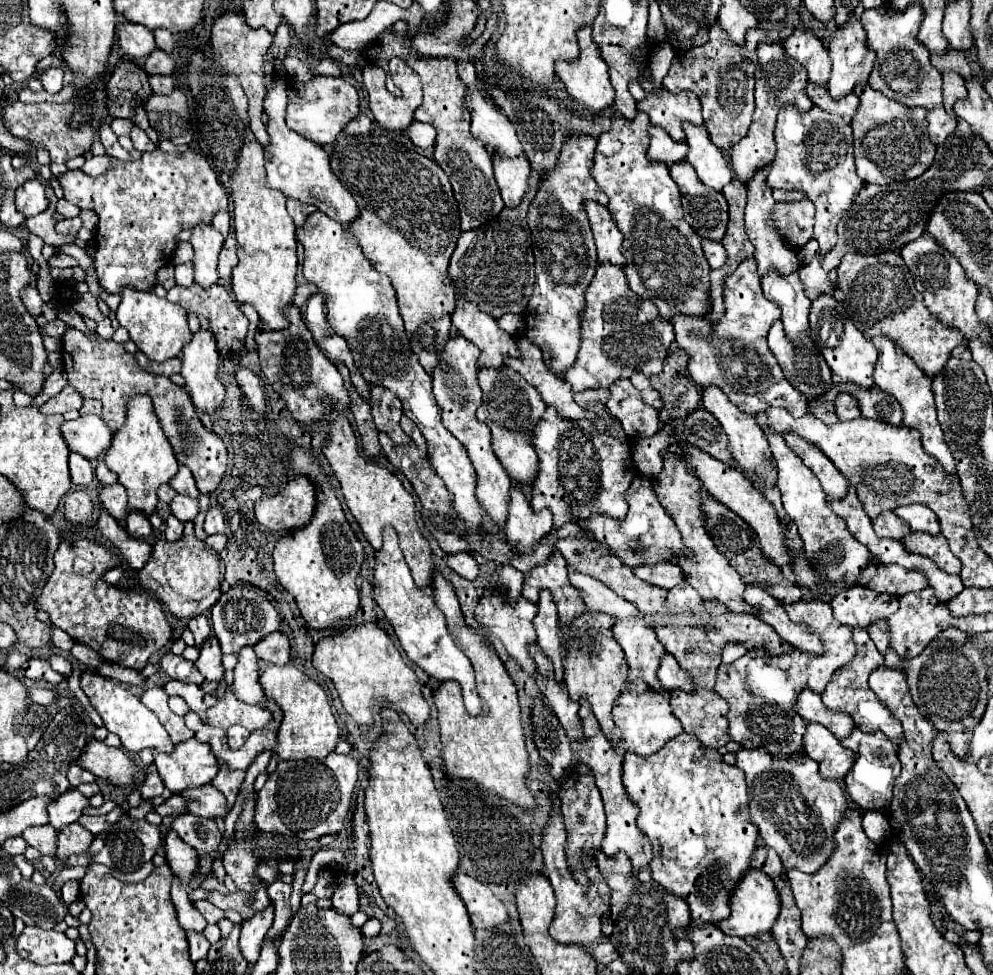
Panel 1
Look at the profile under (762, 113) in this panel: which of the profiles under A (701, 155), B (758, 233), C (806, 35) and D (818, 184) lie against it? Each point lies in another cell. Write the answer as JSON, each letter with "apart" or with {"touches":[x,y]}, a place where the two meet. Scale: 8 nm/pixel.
{"A":{"touches":[730,166]},"B":{"touches":[757,171]},"C":{"touches":[796,60]},"D":{"touches":[775,124]}}

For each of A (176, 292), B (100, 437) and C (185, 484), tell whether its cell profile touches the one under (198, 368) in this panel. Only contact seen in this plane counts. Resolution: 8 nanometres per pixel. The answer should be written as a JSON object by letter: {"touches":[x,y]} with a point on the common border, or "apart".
{"A":{"touches":[215,338]},"B":"apart","C":"apart"}

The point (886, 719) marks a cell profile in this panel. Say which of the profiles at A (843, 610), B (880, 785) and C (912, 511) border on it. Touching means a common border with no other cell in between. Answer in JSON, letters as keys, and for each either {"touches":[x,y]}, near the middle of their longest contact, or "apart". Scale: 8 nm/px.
{"A":{"touches":[860,627]},"B":{"touches":[880,731]},"C":"apart"}

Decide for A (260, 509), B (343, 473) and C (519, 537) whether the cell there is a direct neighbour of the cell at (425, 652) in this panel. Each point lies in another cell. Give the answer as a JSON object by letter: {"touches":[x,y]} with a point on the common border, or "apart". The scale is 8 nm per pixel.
{"A":"apart","B":{"touches":[402,553]},"C":"apart"}

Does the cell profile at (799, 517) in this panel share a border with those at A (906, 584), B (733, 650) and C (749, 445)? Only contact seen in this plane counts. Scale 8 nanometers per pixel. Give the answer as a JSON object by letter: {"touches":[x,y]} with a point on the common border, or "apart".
{"A":{"touches":[860,574]},"B":"apart","C":{"touches":[768,445]}}

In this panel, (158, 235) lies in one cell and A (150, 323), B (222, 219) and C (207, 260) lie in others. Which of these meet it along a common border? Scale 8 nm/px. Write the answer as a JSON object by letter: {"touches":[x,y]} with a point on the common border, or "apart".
{"A":{"touches":[136,289]},"B":{"touches":[217,211]},"C":{"touches":[200,224]}}

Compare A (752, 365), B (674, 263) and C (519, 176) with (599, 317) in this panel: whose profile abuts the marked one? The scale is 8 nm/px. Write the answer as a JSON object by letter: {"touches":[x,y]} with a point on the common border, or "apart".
{"A":{"touches":[673,332]},"B":{"touches":[642,297]},"C":"apart"}

